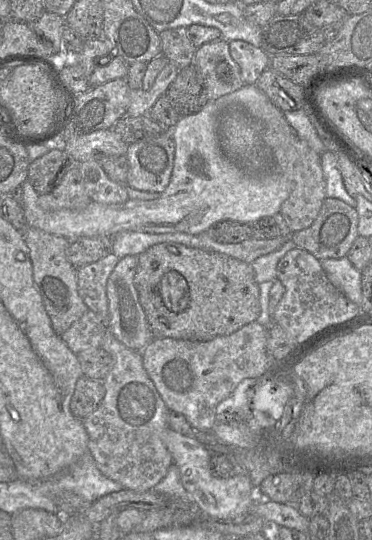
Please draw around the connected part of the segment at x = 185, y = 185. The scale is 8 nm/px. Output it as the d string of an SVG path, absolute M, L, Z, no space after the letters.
M245 84L216 100L208 100L198 112L180 117L173 126L174 167L171 180L159 197L146 201L129 198L119 204L103 204L92 200L83 208L46 211L39 206L39 195L27 179L21 185L21 206L26 226L74 242L81 237L114 237L123 231L199 234L221 221L254 224L261 218L273 217L290 195L293 182L283 175L246 172L225 155L219 141L218 121L228 107L243 108L251 117L263 123L268 134L281 130L291 132L283 112L266 94L255 84Z

